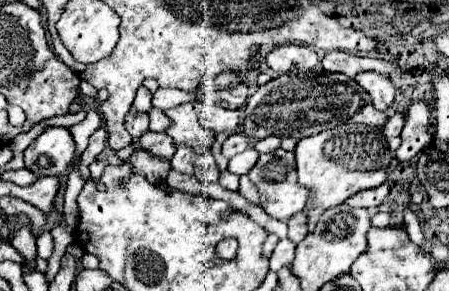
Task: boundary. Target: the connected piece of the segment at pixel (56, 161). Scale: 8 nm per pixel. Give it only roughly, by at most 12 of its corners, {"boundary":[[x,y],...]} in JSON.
{"boundary":[[48,127],[24,151],[34,175],[64,175],[76,143]]}

